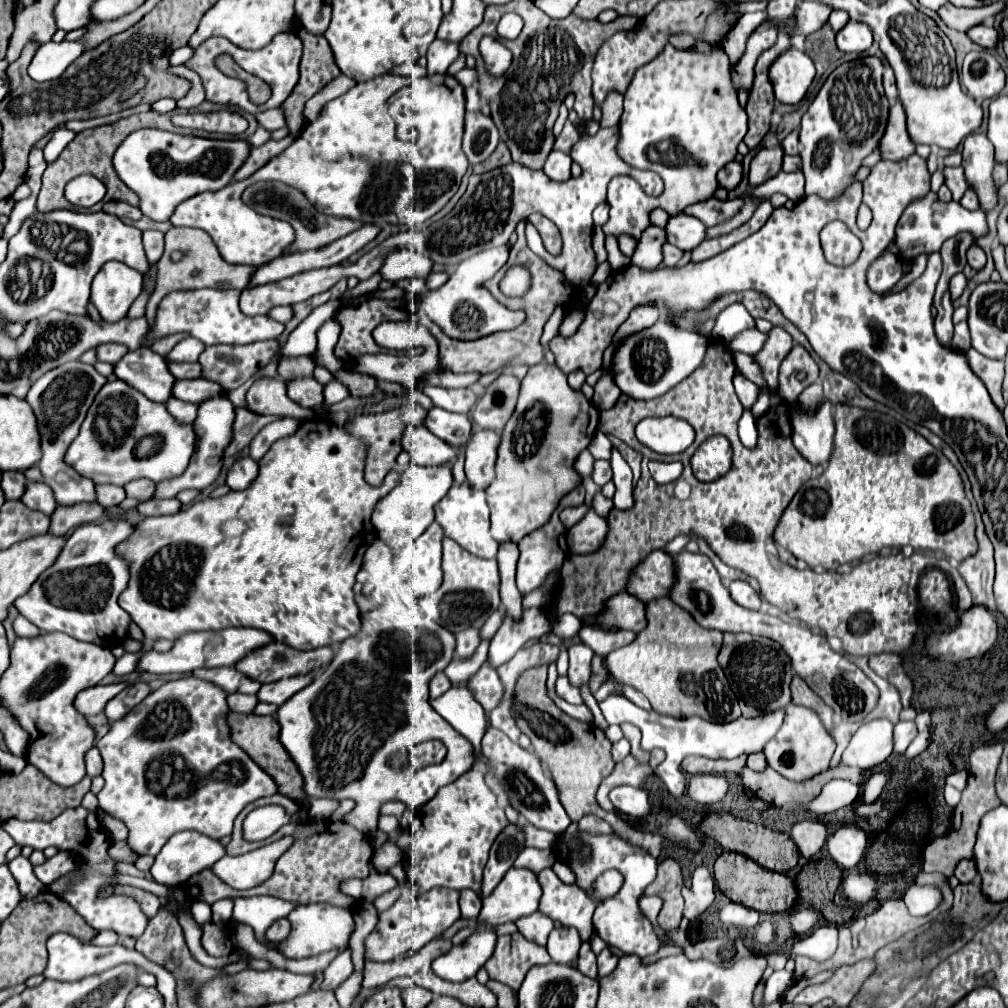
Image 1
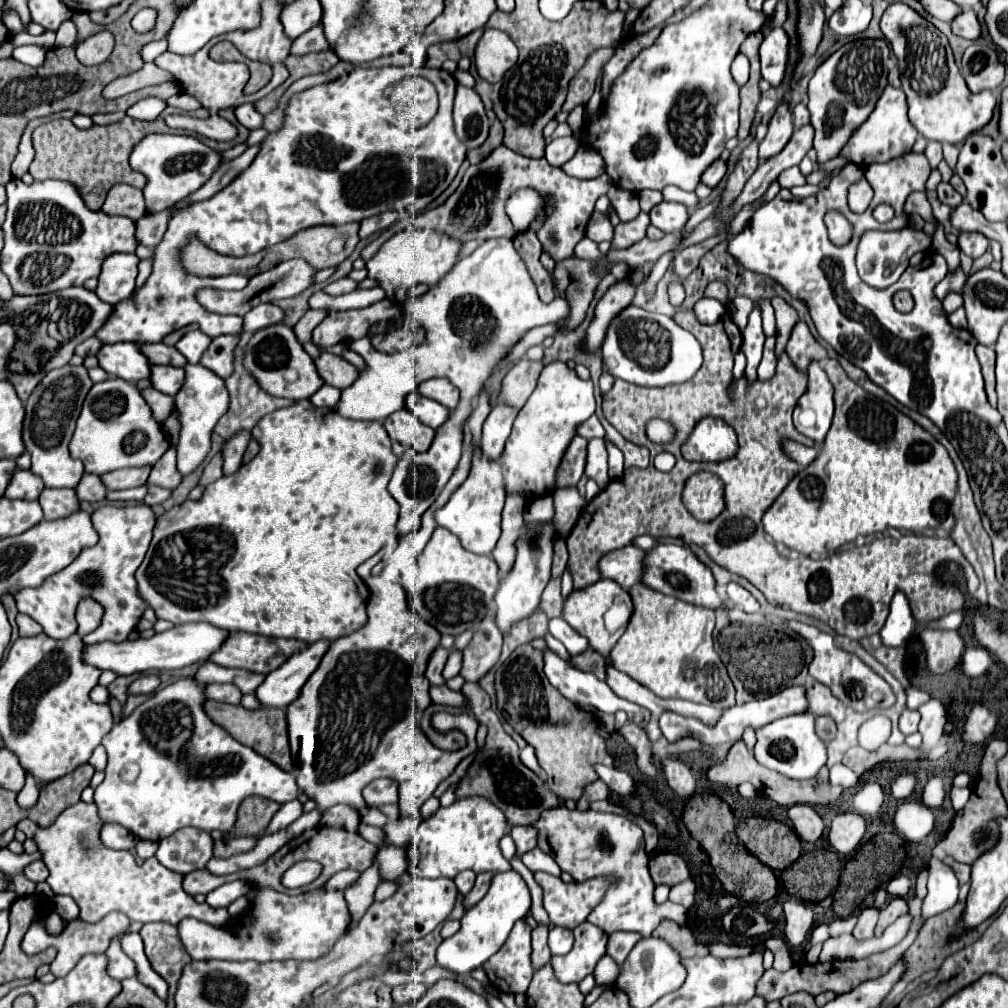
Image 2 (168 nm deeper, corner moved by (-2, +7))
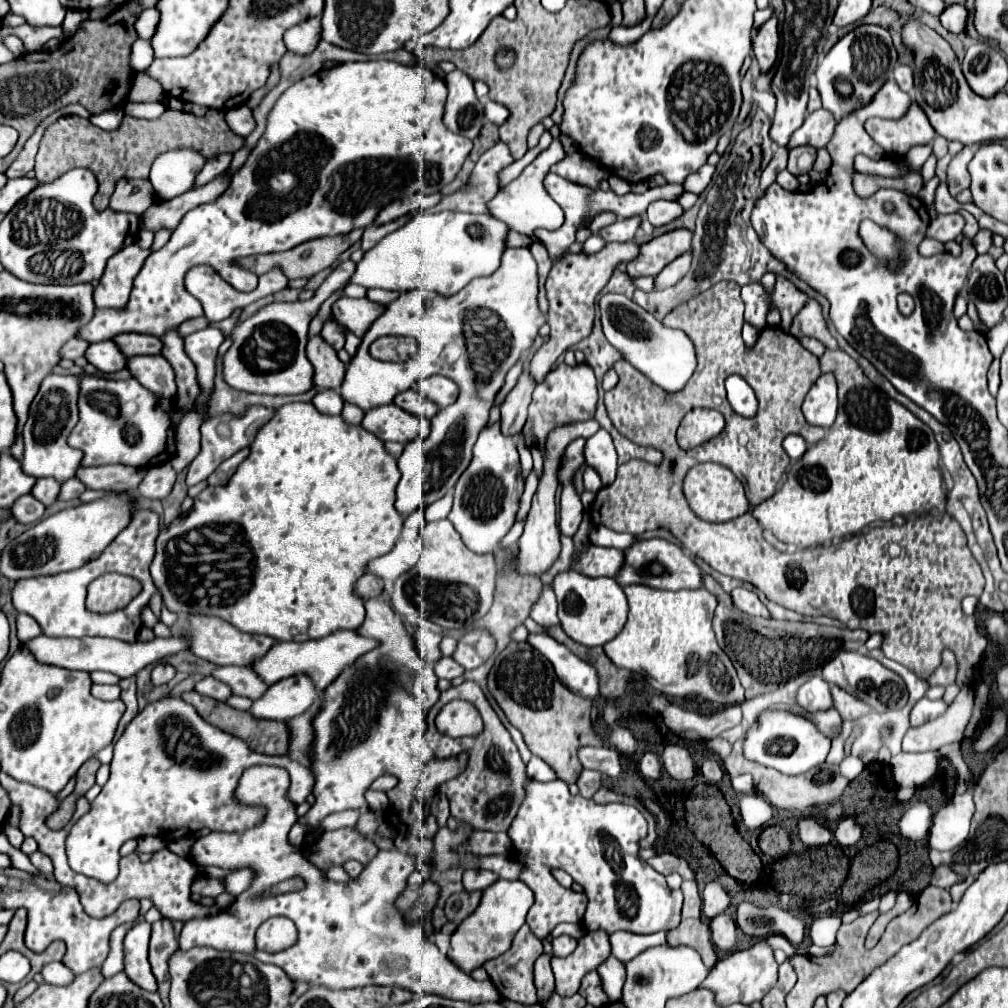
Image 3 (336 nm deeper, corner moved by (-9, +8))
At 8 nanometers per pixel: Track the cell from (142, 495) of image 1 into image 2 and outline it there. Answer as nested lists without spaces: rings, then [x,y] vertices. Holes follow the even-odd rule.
[[[138,467],[138,469],[120,469],[102,475],[102,481],[106,483],[108,489],[130,489],[144,485],[148,479],[150,467]]]

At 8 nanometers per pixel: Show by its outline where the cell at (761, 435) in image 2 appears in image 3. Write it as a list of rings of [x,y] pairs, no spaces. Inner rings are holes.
[[[719,282],[711,290],[705,290],[693,300],[673,308],[663,318],[663,322],[669,328],[683,330],[693,340],[695,352],[697,352],[695,374],[691,376],[691,380],[679,394],[667,396],[661,388],[652,384],[649,378],[637,372],[637,368],[633,368],[627,360],[617,360],[617,364],[613,366],[613,370],[619,374],[619,382],[613,390],[605,392],[605,406],[607,406],[613,426],[619,430],[619,434],[629,438],[633,444],[651,446],[651,448],[661,450],[663,462],[659,466],[653,466],[641,460],[629,460],[621,464],[617,468],[615,482],[597,492],[597,502],[601,504],[599,524],[615,532],[633,532],[633,534],[667,528],[681,542],[685,552],[705,560],[713,570],[725,576],[753,584],[771,602],[777,602],[803,616],[837,618],[851,630],[861,628],[869,634],[875,634],[875,632],[883,634],[885,640],[881,644],[881,650],[885,652],[885,656],[907,666],[919,678],[929,678],[931,672],[941,664],[941,652],[949,648],[957,658],[957,684],[959,686],[969,684],[973,670],[979,664],[979,658],[987,646],[987,638],[979,634],[975,616],[963,614],[961,603],[966,596],[977,598],[981,596],[985,578],[981,574],[977,560],[967,548],[967,538],[959,522],[951,514],[941,512],[939,516],[933,516],[929,512],[913,520],[907,518],[903,526],[879,526],[879,528],[871,528],[871,532],[853,534],[851,538],[845,538],[841,540],[841,544],[835,544],[835,546],[831,544],[831,546],[819,546],[813,550],[799,550],[795,554],[787,554],[787,552],[775,550],[769,542],[763,542],[763,530],[751,514],[743,514],[729,522],[705,522],[687,506],[687,500],[683,496],[683,478],[687,470],[693,468],[697,462],[717,462],[717,464],[727,466],[745,484],[747,498],[753,504],[759,504],[761,500],[767,500],[777,490],[777,484],[789,466],[789,458],[781,446],[785,436],[797,434],[813,442],[819,442],[825,436],[825,430],[811,426],[801,412],[805,394],[809,392],[811,384],[821,376],[819,358],[811,354],[809,350],[805,350],[799,344],[799,340],[787,334],[781,326],[765,326],[763,342],[757,342],[753,348],[747,348],[741,338],[743,300],[739,292],[741,292],[739,284]],[[731,374],[739,374],[741,378],[747,380],[747,384],[753,384],[755,396],[759,400],[759,410],[753,418],[739,416],[729,406],[727,396],[725,396],[725,378]],[[697,406],[719,410],[725,416],[725,430],[713,440],[707,440],[703,446],[683,450],[679,448],[675,440],[675,430],[681,418],[689,412],[689,408],[697,408]]]

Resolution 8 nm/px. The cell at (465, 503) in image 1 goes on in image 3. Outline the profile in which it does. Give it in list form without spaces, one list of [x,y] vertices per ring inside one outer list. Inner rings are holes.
[[[499,422],[485,426],[479,434],[479,440],[473,446],[473,460],[469,468],[461,474],[455,484],[453,508],[449,512],[449,520],[455,530],[461,534],[465,546],[477,554],[493,552],[499,540],[511,530],[515,524],[515,516],[519,510],[519,498],[523,494],[523,478],[519,484],[519,454],[515,436],[501,434]]]

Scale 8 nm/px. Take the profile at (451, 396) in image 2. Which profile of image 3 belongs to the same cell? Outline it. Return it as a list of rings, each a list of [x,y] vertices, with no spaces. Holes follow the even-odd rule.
[[[429,376],[417,382],[419,392],[429,398],[431,402],[435,402],[439,408],[445,408],[449,404],[453,404],[457,400],[459,388],[453,380],[443,378],[443,376]]]

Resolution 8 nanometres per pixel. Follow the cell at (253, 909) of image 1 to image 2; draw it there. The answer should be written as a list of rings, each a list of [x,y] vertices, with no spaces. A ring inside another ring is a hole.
[[[352,869],[338,871],[334,877],[330,877],[330,881],[322,889],[326,889],[326,891],[342,891],[342,889],[354,885],[358,881],[358,877],[360,877],[360,873],[352,871]]]

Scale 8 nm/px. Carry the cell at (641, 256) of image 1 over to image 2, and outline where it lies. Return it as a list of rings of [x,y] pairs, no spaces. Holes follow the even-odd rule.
[[[640,213],[630,223],[620,223],[614,229],[614,241],[612,241],[612,245],[616,249],[628,249],[630,245],[634,245],[634,243],[638,243],[638,241],[642,241],[646,237],[648,225],[650,225],[648,213]]]

